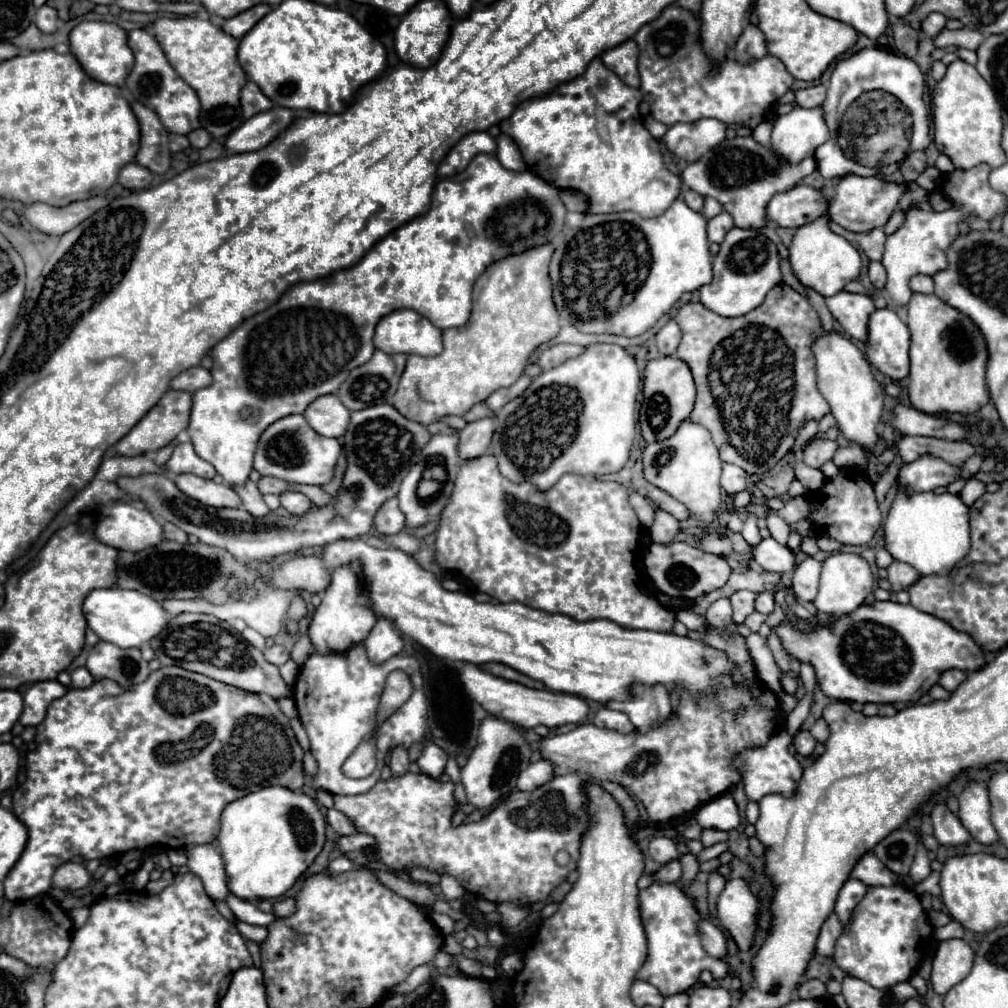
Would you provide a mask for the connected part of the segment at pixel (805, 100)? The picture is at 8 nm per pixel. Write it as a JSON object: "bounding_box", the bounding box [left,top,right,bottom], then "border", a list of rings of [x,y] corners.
{"bounding_box":[795,85,825,107],"border":[[[823,85],[795,91],[795,103],[799,107],[817,107],[817,105],[823,105],[823,101],[825,101],[825,87]]]}

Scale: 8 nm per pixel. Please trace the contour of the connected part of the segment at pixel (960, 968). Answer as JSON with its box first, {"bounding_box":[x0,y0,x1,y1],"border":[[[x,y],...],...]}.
{"bounding_box":[931,939,973,995],"border":[[[961,939],[941,941],[933,959],[931,987],[937,995],[945,995],[953,985],[961,983],[969,975],[973,965],[973,949]]]}

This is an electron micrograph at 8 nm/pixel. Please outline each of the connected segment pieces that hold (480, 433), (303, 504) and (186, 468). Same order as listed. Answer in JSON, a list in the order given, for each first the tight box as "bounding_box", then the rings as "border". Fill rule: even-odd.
[{"bounding_box":[459,417,495,459],"border":[[[483,417],[479,421],[467,423],[459,439],[461,459],[471,459],[471,457],[487,453],[491,437],[493,437],[493,419],[495,417]]]},{"bounding_box":[279,491,311,515],"border":[[[297,491],[281,493],[279,499],[281,499],[281,507],[285,507],[291,515],[305,515],[311,509],[311,501]]]},{"bounding_box":[167,443,215,479],"border":[[[179,443],[171,455],[171,459],[167,461],[167,469],[175,475],[179,473],[193,473],[199,475],[203,479],[213,479],[215,477],[215,469],[211,463],[203,461],[195,451],[191,443]]]}]

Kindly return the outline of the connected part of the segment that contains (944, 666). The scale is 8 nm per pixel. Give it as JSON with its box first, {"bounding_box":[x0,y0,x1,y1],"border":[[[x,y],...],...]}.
{"bounding_box":[775,601,985,703],"border":[[[875,601],[839,617],[829,627],[799,633],[793,623],[775,627],[783,647],[799,661],[815,667],[821,691],[839,701],[855,703],[917,703],[941,677],[941,671],[979,671],[985,665],[985,651],[971,635],[953,629],[949,623],[917,611],[913,605]]]}

